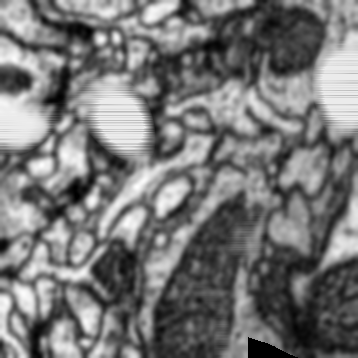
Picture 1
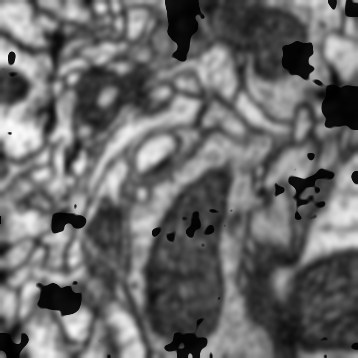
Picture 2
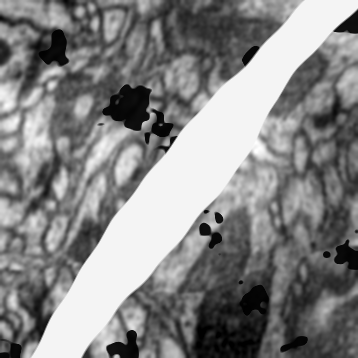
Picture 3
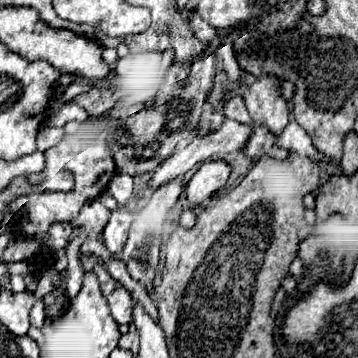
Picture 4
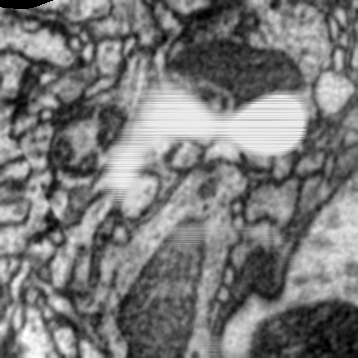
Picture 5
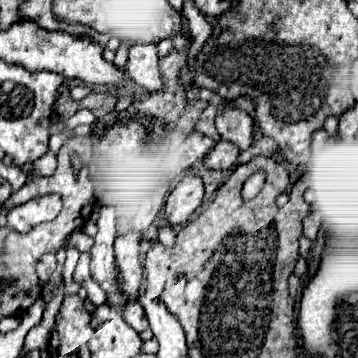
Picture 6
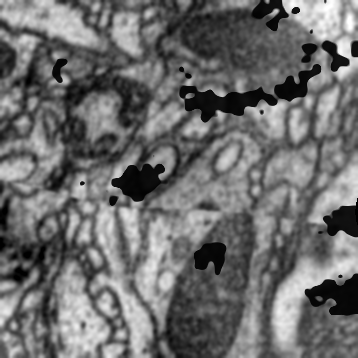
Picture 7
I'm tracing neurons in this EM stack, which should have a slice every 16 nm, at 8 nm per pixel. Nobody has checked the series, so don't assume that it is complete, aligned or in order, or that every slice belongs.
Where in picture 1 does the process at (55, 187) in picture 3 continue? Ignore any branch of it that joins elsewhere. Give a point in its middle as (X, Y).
(92, 197)

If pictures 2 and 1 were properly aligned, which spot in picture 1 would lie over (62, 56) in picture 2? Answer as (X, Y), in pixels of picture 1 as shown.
(69, 91)

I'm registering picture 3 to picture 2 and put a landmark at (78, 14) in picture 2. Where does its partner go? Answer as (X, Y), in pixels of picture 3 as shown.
(59, 21)

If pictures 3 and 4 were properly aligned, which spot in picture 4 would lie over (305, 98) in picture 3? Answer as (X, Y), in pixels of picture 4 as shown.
(354, 96)

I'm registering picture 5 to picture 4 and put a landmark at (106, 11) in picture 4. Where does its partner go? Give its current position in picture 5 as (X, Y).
(68, 0)

